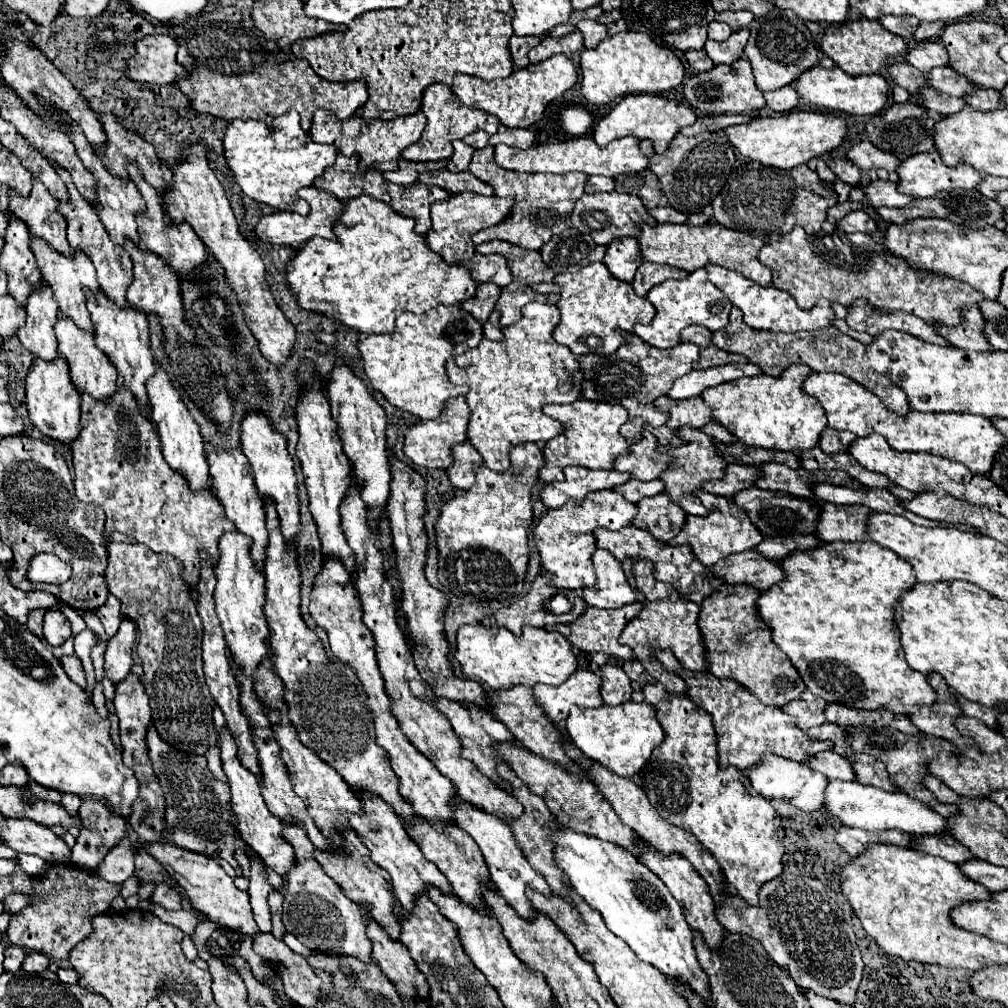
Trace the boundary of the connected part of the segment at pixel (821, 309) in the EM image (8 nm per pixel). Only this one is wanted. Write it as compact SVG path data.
M708 264L704 266L708 276L710 276L710 282L720 288L724 292L724 296L736 306L742 310L742 316L744 316L744 322L756 330L772 330L772 332L798 332L798 330L812 330L812 328L826 328L830 326L830 320L834 318L834 312L830 308L830 302L826 298L820 298L816 302L816 306L808 308L808 310L802 310L796 306L794 298L786 292L786 290L778 290L774 286L758 286L756 282L752 280L746 280L744 276L740 276L738 272L732 272L732 270L726 270L722 266L716 266L716 264Z

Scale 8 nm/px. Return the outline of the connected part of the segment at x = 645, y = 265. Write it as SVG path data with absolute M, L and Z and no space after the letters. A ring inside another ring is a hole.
M642 262L632 280L632 288L638 296L646 296L652 286L664 282L666 278L686 278L686 276L688 276L686 270L660 266L660 264L652 264L652 262Z

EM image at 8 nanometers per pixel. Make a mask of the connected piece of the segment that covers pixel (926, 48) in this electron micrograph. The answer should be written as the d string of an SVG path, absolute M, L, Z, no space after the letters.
M924 42L914 46L912 50L906 52L908 64L918 68L920 72L930 72L936 66L946 66L948 62L948 52L944 52L944 46L940 42Z

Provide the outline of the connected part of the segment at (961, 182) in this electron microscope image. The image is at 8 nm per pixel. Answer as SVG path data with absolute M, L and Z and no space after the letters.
M922 152L916 156L908 156L900 166L898 172L898 190L912 198L928 198L942 190L974 190L982 176L968 168L966 164L946 166L938 152Z

